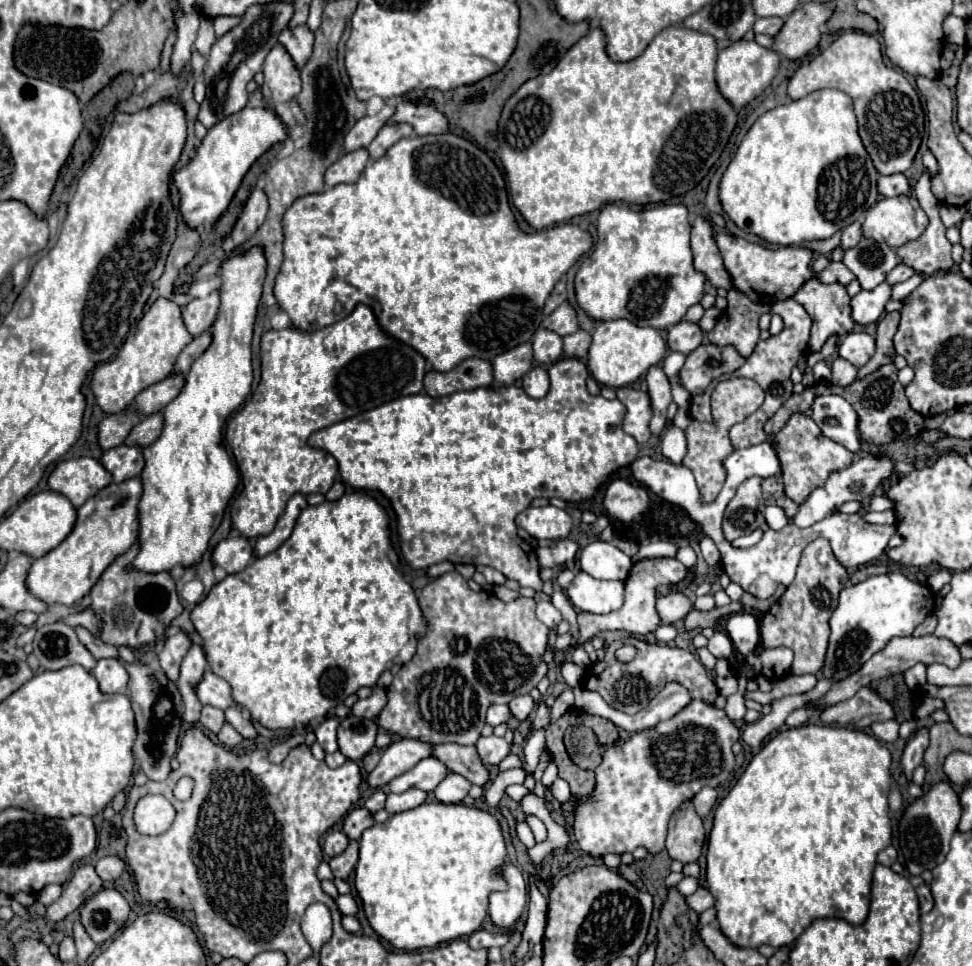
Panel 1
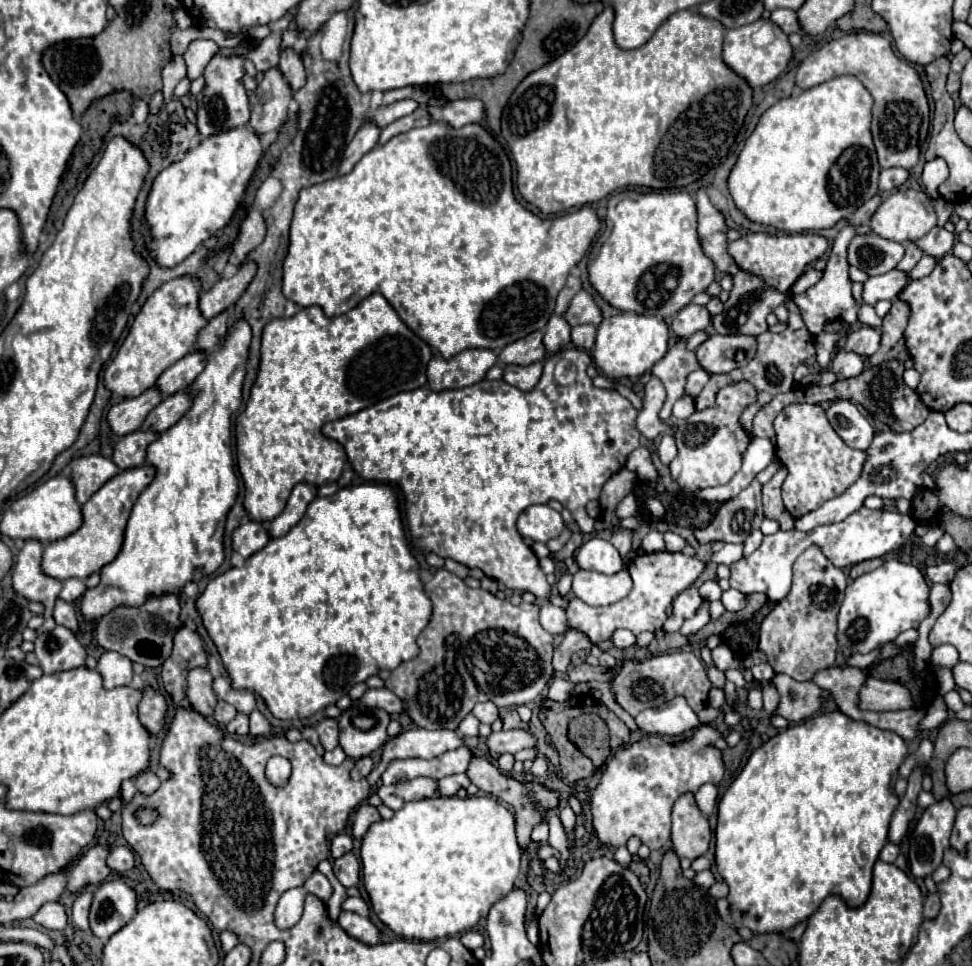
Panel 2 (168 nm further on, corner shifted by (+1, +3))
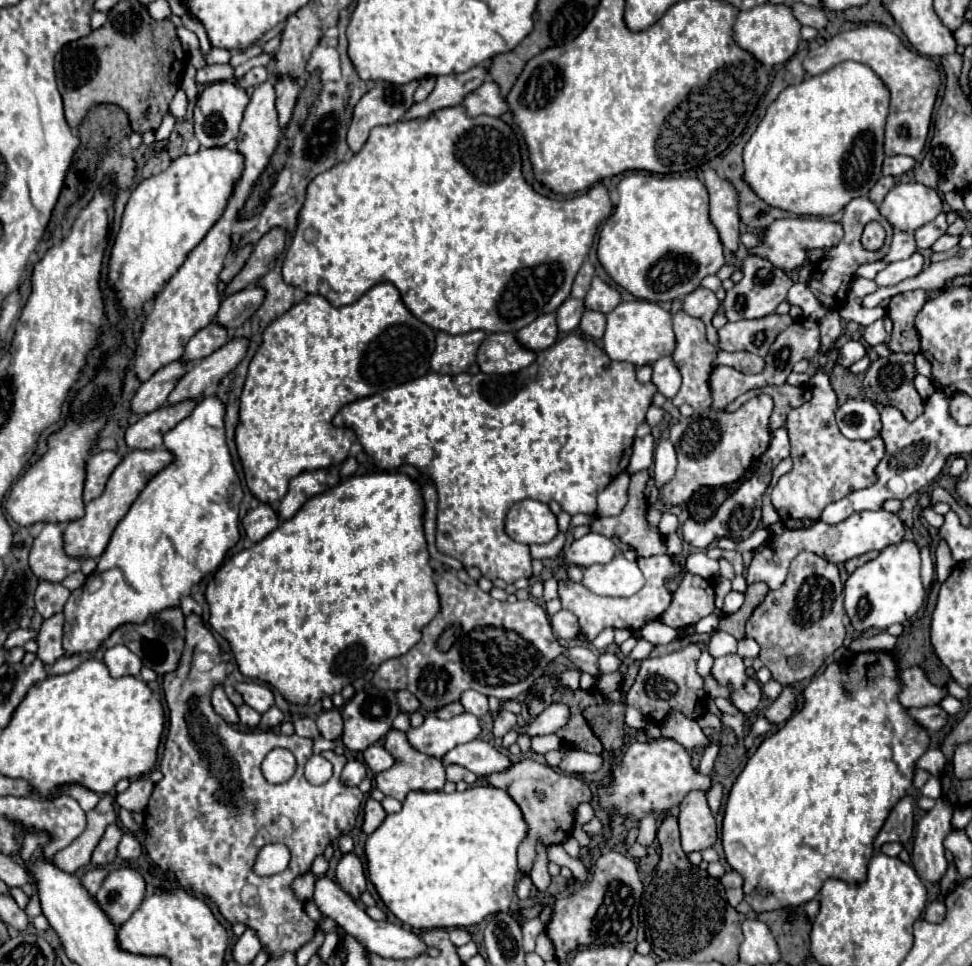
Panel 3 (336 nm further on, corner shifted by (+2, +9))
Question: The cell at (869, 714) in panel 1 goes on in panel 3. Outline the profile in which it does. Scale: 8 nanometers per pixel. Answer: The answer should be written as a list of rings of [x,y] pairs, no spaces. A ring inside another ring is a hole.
[[[909,667],[901,671],[901,681],[903,681],[903,691],[899,695],[899,701],[903,707],[929,707],[929,705],[939,705],[947,695],[947,687],[945,687],[945,695],[943,689],[933,685],[927,679],[927,673],[923,667]]]

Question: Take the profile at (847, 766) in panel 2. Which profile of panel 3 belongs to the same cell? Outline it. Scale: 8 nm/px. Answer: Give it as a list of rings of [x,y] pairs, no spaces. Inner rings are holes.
[[[865,651],[857,653],[845,661],[833,661],[831,665],[825,667],[821,675],[815,675],[811,683],[803,689],[803,707],[793,713],[787,723],[771,737],[767,737],[755,755],[747,761],[743,773],[737,777],[735,785],[731,787],[731,793],[727,797],[725,805],[725,819],[723,819],[723,849],[725,849],[725,859],[735,869],[737,873],[743,875],[745,885],[745,901],[751,905],[753,911],[773,911],[773,909],[783,909],[783,907],[799,907],[807,901],[811,901],[823,887],[825,879],[837,877],[847,883],[861,883],[867,877],[867,863],[873,855],[873,839],[883,827],[889,811],[895,807],[899,799],[907,795],[907,791],[913,785],[913,775],[915,775],[915,763],[917,759],[927,751],[929,747],[929,733],[923,725],[919,725],[907,709],[899,703],[899,693],[901,693],[901,679],[899,679],[899,669],[895,663],[895,655],[889,651]]]

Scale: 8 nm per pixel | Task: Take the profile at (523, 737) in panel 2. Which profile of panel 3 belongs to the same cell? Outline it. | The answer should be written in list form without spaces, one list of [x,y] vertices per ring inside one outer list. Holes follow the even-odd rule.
[[[553,703],[553,705],[549,705],[539,717],[535,717],[531,725],[521,727],[519,733],[527,733],[529,737],[547,735],[547,733],[557,733],[561,727],[567,725],[569,717],[571,717],[569,705],[565,705],[565,703]]]

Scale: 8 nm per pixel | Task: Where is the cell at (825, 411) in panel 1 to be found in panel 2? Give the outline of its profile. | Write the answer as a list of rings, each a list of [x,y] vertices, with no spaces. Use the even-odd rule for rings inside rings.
[[[848,399],[832,401],[832,405],[826,409],[826,417],[832,429],[838,433],[838,437],[852,449],[864,451],[872,443],[874,437],[872,425],[866,421],[866,417],[852,401]]]

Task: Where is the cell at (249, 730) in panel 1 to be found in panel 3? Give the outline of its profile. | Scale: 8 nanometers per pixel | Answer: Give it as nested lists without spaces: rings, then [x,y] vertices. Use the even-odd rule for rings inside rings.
[[[271,707],[271,711],[263,713],[263,717],[261,717],[261,725],[263,725],[263,727],[273,729],[273,727],[281,725],[281,721],[283,721],[283,719],[285,719],[285,715],[283,715],[277,707]]]

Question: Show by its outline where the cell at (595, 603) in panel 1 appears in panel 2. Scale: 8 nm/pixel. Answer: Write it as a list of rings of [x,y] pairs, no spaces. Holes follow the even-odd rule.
[[[580,569],[578,573],[574,573],[572,581],[572,595],[594,607],[612,605],[624,599],[630,593],[630,589],[632,589],[632,579],[628,571],[604,575]]]

